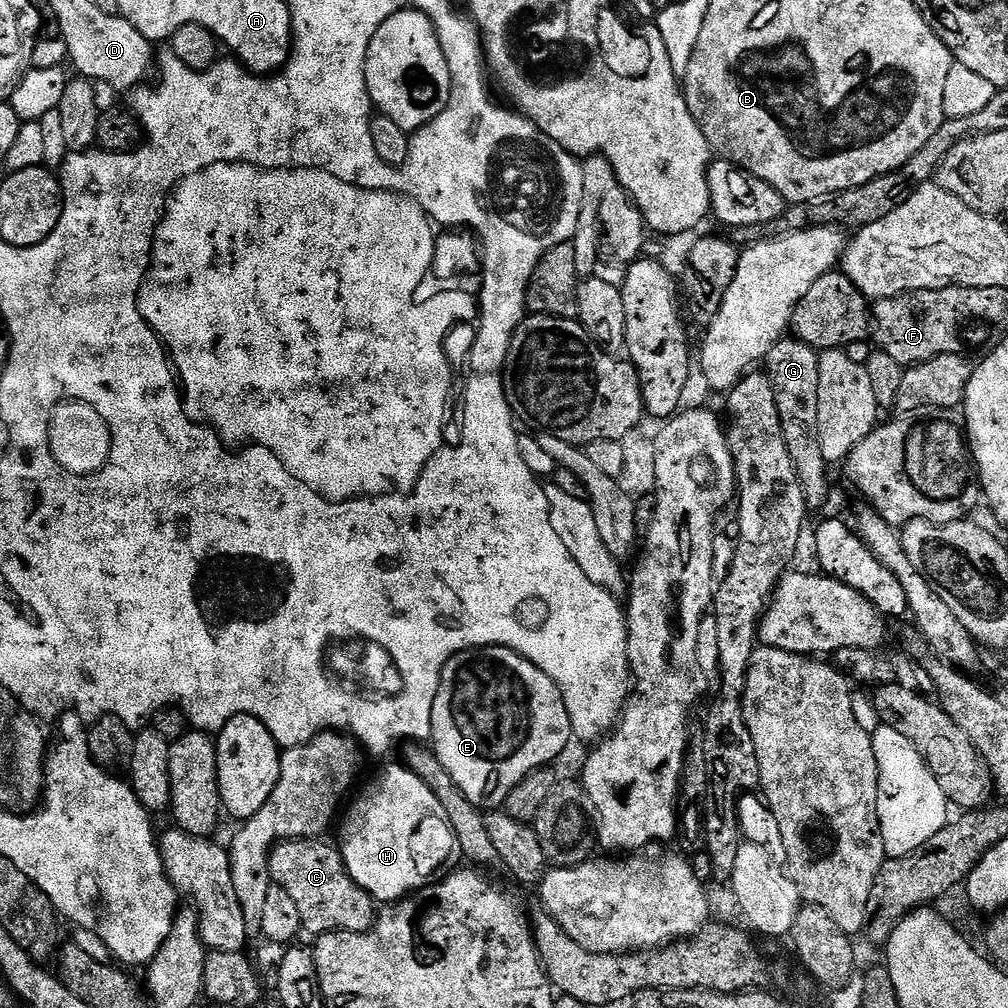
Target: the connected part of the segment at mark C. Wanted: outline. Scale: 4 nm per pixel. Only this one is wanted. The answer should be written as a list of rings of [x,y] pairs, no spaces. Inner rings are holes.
[[[320,838],[280,841],[268,855],[272,883],[294,898],[305,933],[317,937],[327,932],[369,932],[378,919],[377,901],[350,878],[339,847],[324,842]]]

